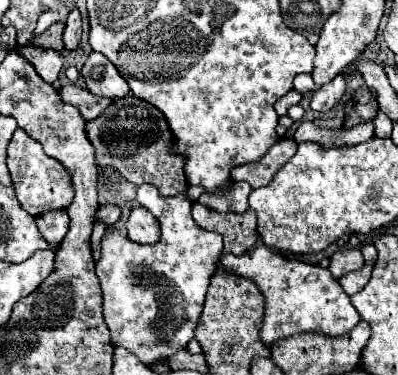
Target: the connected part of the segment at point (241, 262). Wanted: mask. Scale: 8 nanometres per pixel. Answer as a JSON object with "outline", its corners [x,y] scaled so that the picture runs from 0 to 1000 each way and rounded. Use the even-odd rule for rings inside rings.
{"outline":[[[651,651],[611,683],[580,683],[560,672],[545,709],[565,725],[585,725],[646,757],[666,795],[666,843],[656,864],[656,907],[681,933],[701,907],[716,907],[751,885],[807,885],[832,901],[882,885],[907,853],[887,821],[877,789],[862,779],[857,757],[832,736],[822,715],[781,709],[756,693],[731,693],[701,672],[676,667]]]}

